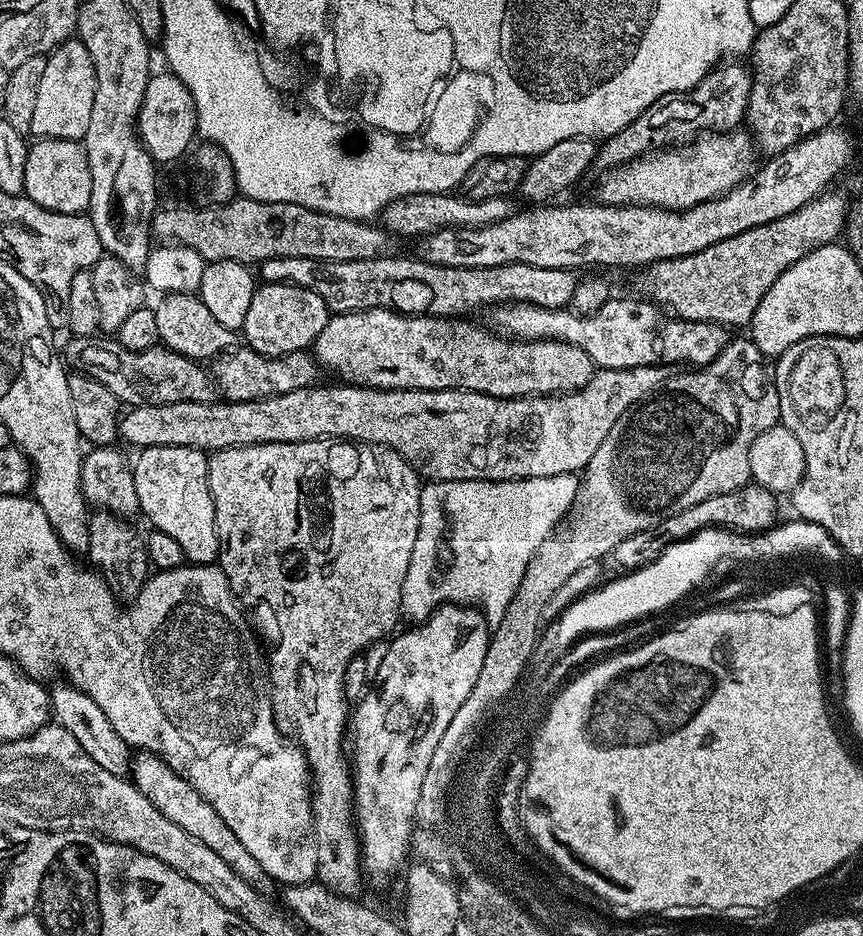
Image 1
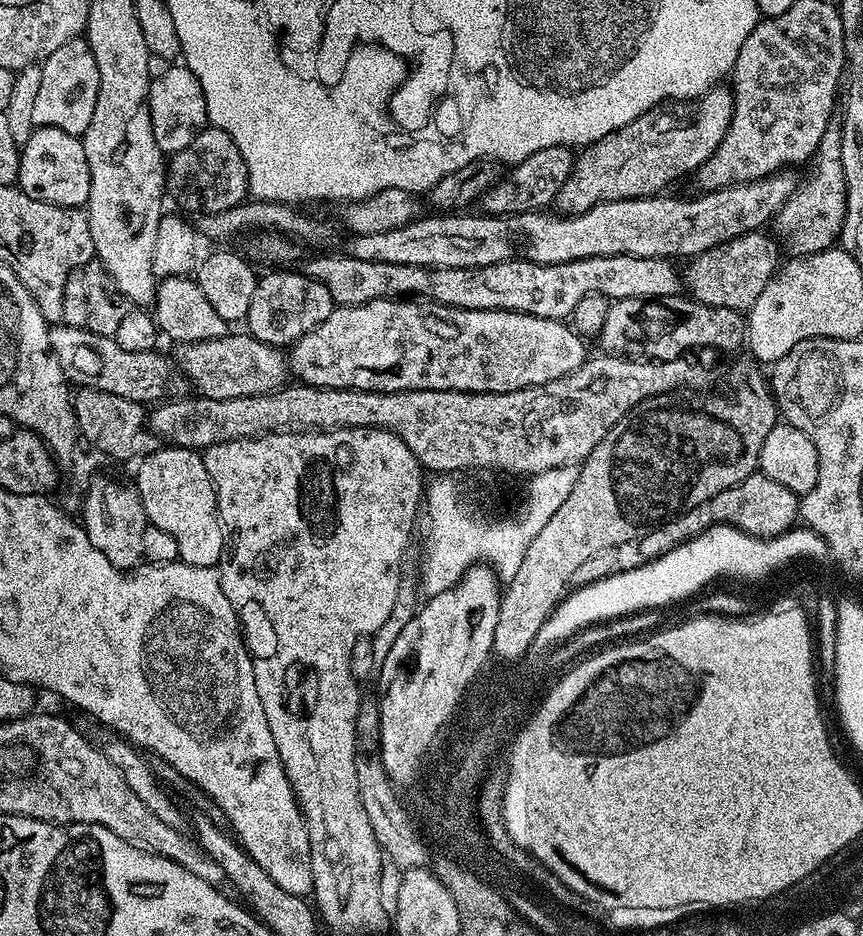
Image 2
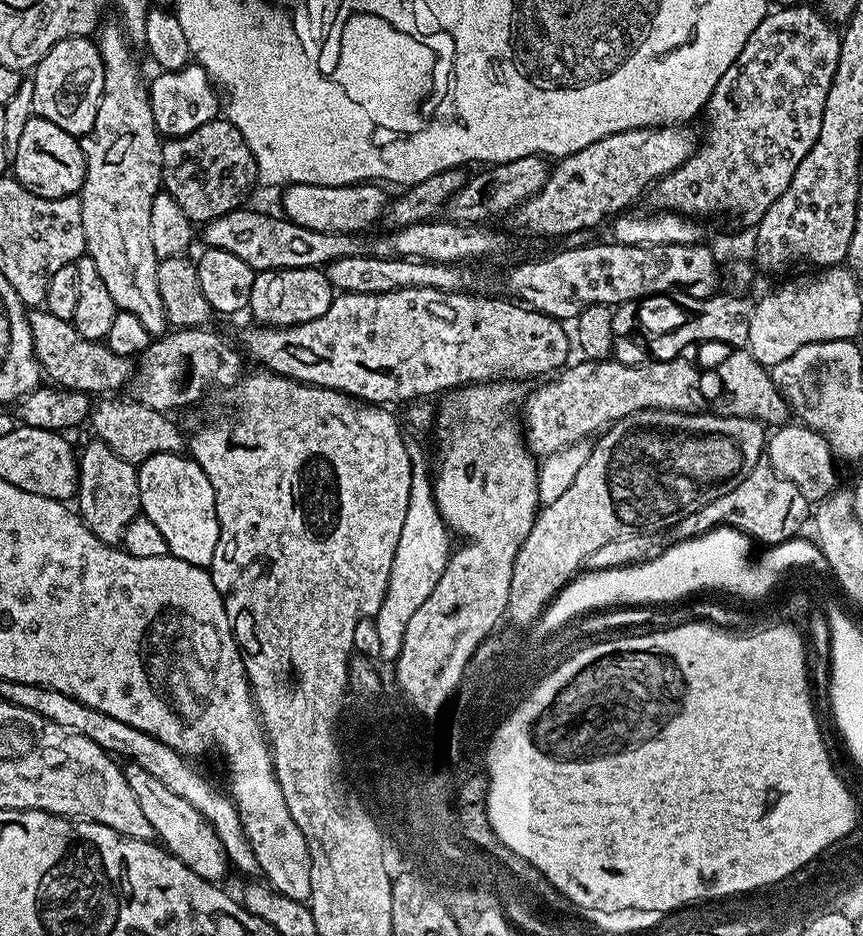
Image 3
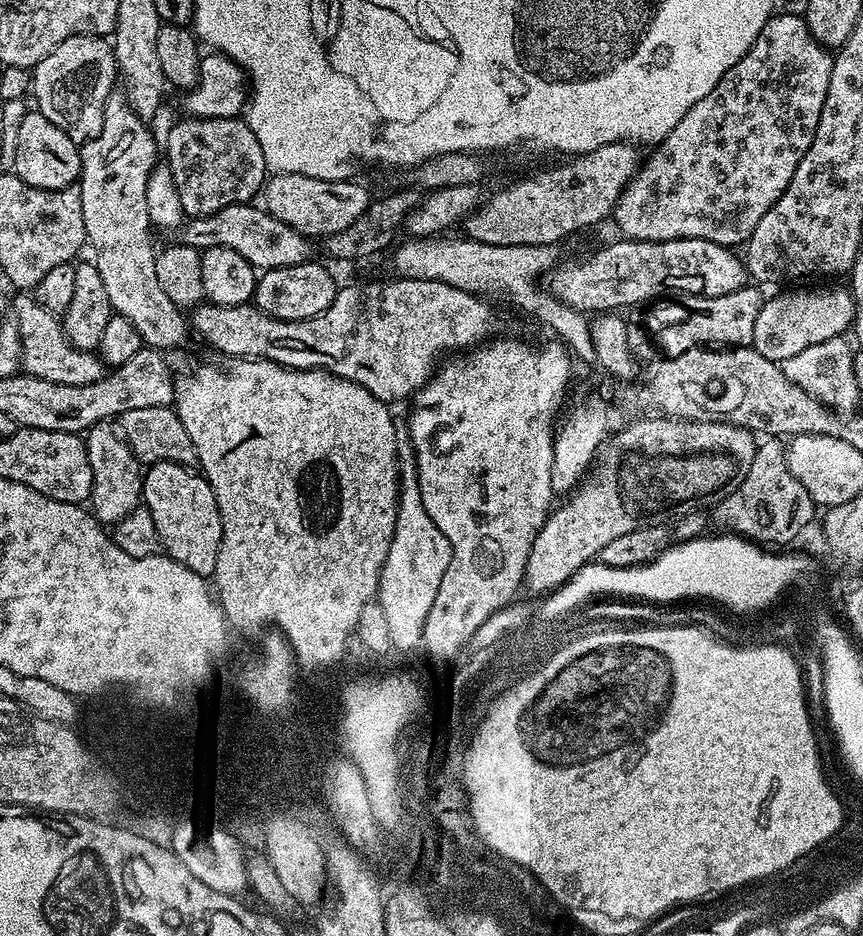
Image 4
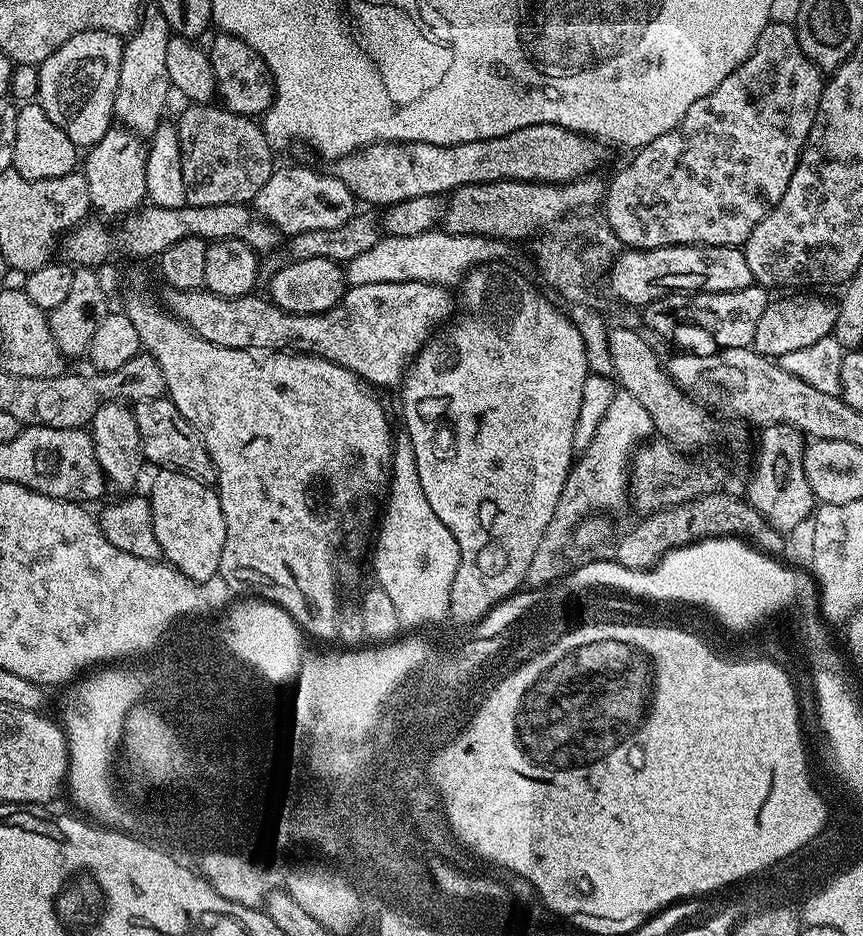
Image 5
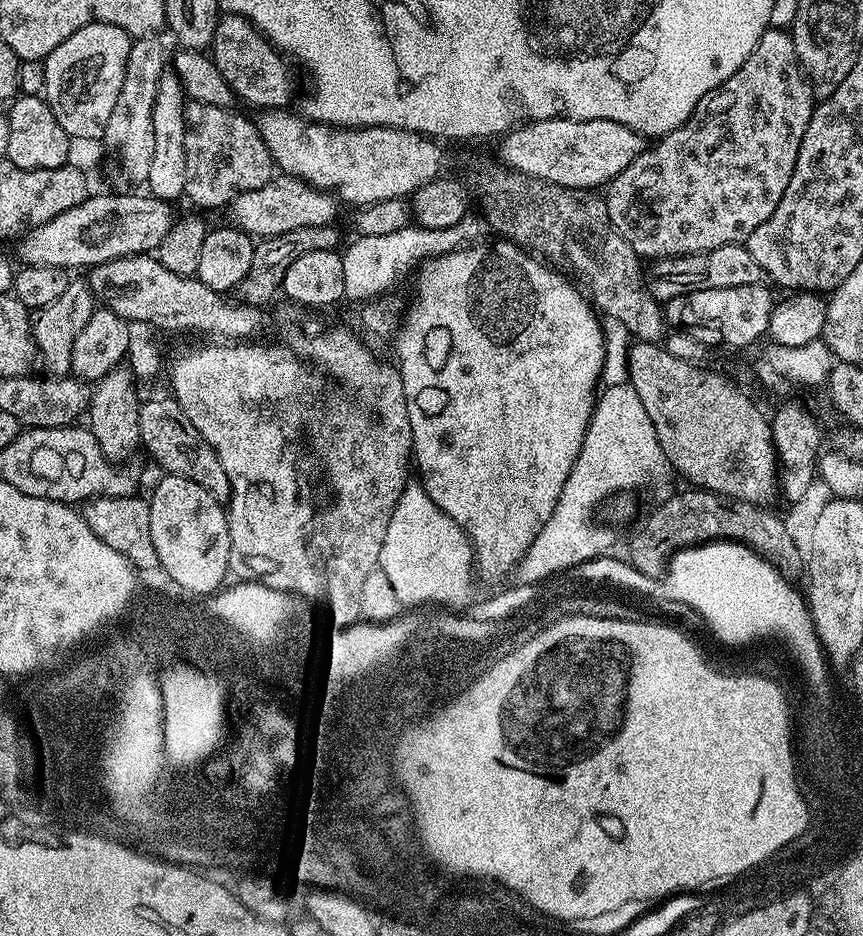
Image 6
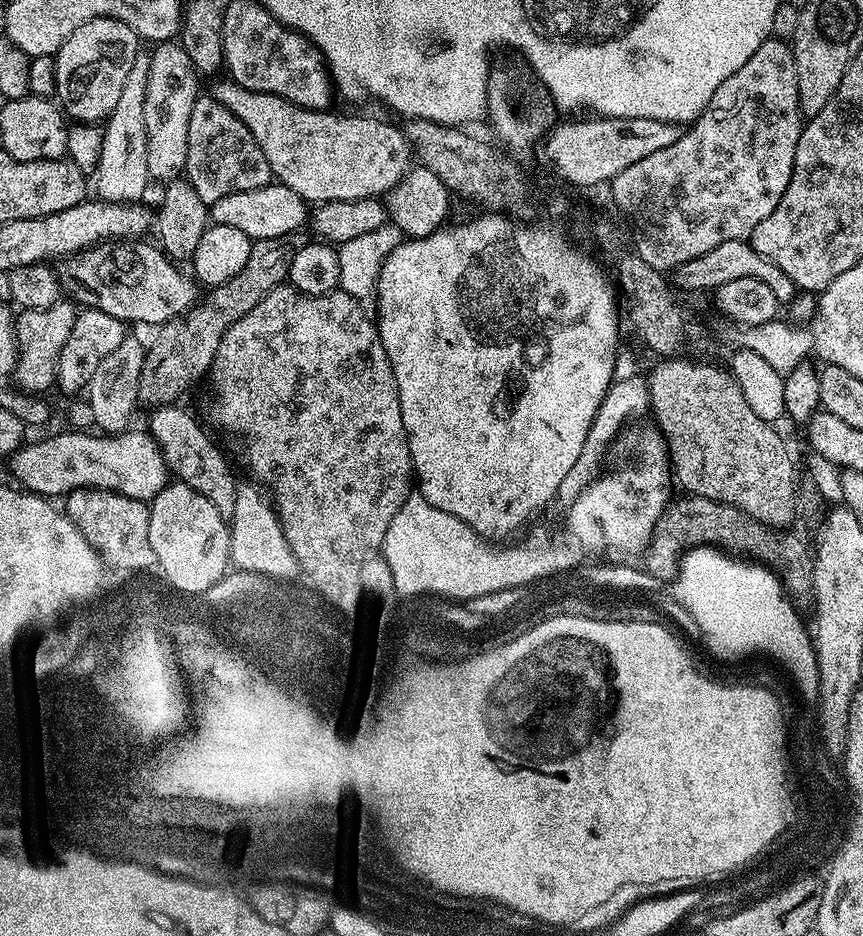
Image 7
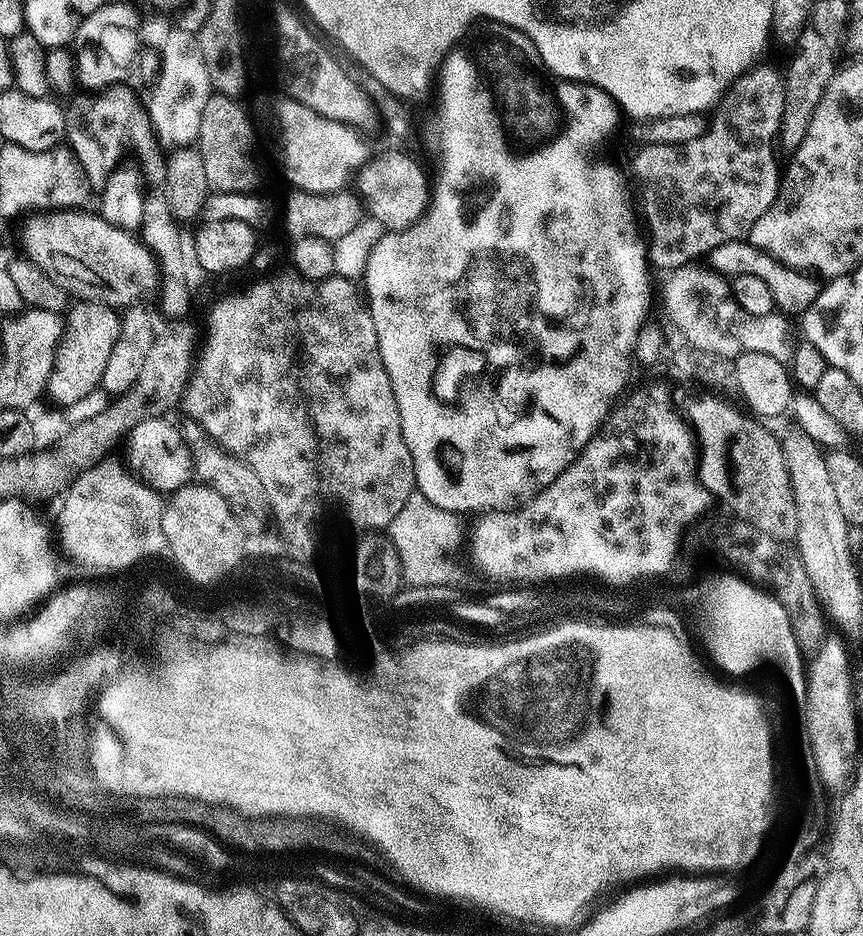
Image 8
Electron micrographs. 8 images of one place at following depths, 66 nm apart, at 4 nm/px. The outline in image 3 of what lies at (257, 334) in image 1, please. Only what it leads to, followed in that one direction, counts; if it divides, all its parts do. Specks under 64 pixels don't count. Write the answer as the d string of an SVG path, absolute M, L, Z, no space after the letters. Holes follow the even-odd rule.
M283 268L256 272L254 290L250 290L247 311L257 325L269 328L293 328L302 322L322 318L330 310L334 289L327 271L319 268Z

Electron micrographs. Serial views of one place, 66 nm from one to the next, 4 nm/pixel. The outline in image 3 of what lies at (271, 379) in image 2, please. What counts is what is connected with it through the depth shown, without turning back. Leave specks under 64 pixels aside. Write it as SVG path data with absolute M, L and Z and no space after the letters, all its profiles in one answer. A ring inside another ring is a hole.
M208 326L177 328L155 337L135 361L127 395L150 410L172 414L175 408L184 408L202 399L211 388L227 390L240 383L246 372L241 349L210 329Z

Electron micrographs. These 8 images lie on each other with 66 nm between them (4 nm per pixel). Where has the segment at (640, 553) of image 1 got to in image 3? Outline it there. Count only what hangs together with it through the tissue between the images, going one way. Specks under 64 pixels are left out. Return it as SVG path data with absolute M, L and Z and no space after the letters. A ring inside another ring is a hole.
M761 462L738 482L730 494L722 494L722 498L714 498L714 502L706 502L706 506L699 508L694 514L684 516L671 529L673 541L690 540L700 536L703 532L710 532L717 526L736 528L745 536L761 545L771 546L781 544L787 540L795 540L801 535L800 527L804 519L810 516L810 501L786 478L782 478L772 468L771 464Z

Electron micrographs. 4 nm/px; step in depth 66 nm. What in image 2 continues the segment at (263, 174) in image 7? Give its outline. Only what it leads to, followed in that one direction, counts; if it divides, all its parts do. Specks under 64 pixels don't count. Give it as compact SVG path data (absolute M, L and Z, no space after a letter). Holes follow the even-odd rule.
M205 127L186 148L173 153L165 169L166 188L185 213L207 214L230 210L249 199L248 171L241 151L225 131Z

